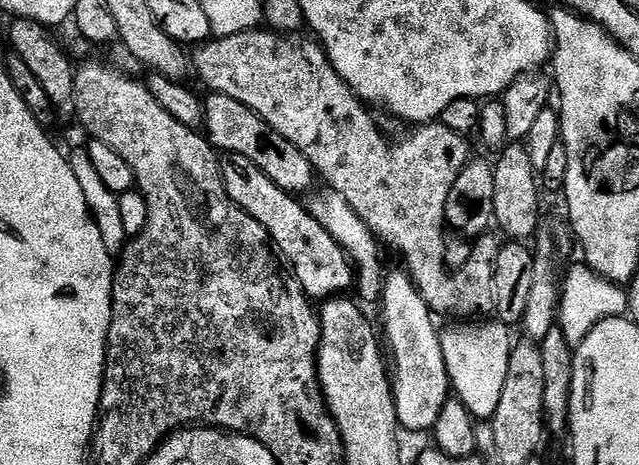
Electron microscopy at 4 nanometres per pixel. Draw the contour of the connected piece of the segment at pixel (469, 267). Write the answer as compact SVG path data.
M263 27L251 28L248 32L239 32L229 36L216 36L204 41L191 53L190 64L198 75L204 79L208 90L226 94L236 102L242 102L258 118L262 118L286 142L290 142L310 163L317 177L325 181L327 187L333 188L346 202L350 202L350 210L366 222L381 245L400 252L404 259L403 267L412 281L418 286L422 298L428 308L437 317L448 318L488 318L496 311L494 306L494 266L498 266L500 248L473 247L470 262L458 269L450 269L444 264L444 245L446 243L446 225L444 223L444 207L446 194L450 194L450 186L454 186L454 178L468 165L469 141L465 137L446 130L439 122L429 122L417 127L413 136L391 144L380 133L376 120L372 117L373 109L359 100L354 90L334 70L327 52L319 39L305 34L277 34Z

